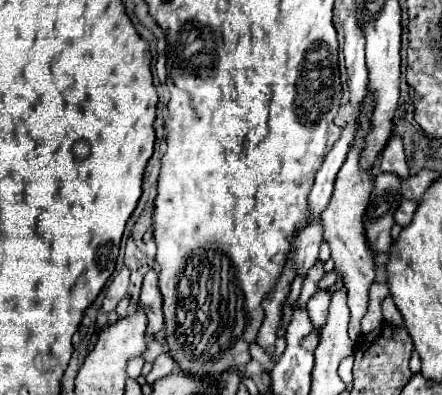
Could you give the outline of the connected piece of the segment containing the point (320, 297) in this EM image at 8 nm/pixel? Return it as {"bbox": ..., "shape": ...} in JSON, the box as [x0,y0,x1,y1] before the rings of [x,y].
{"bbox":[306,291,330,331],"shape":[[[318,291],[306,305],[306,311],[310,315],[312,327],[318,327],[318,331],[324,327],[328,315],[328,305],[330,305],[330,291]]]}

